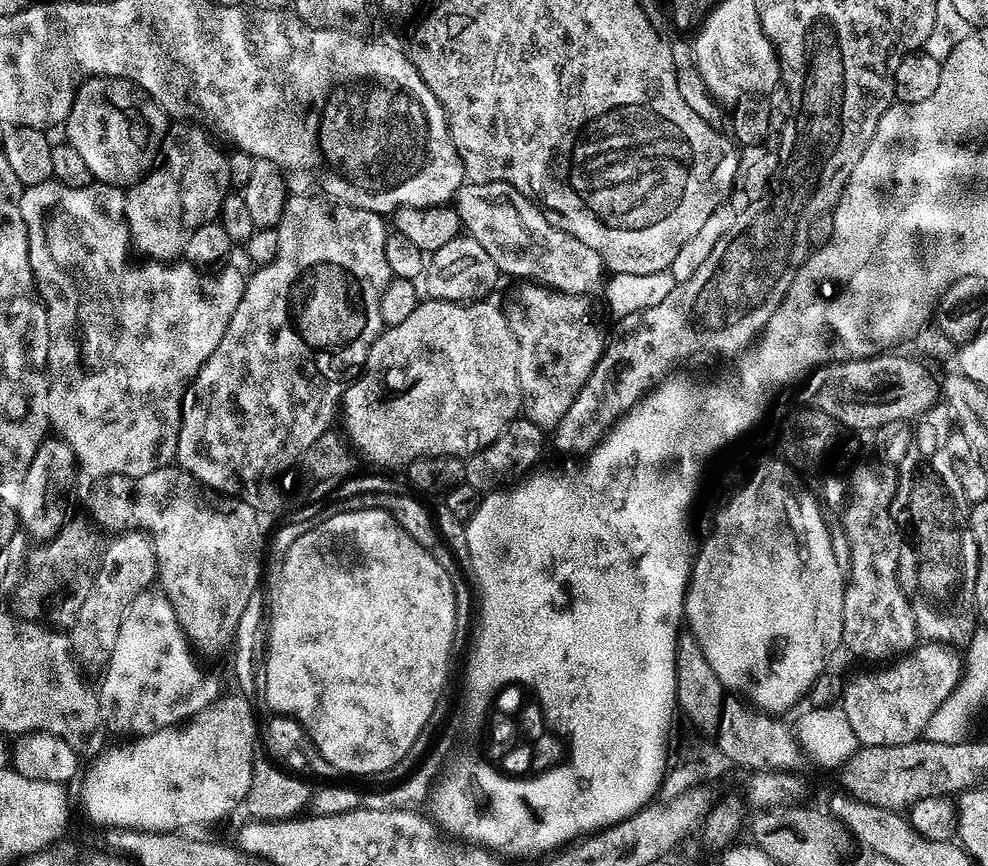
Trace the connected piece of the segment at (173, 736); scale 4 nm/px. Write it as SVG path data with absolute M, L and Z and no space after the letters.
M240 694L234 696L225 695L223 698L211 704L206 710L202 710L196 716L189 717L188 720L179 724L174 724L170 728L163 728L157 732L151 732L145 736L135 737L131 742L124 742L121 748L114 752L114 756L104 757L98 764L90 767L83 773L78 784L78 804L81 809L88 805L88 788L96 788L96 817L91 823L104 827L104 830L115 830L118 828L138 828L141 832L174 832L177 830L188 830L191 824L208 824L211 820L218 820L222 816L228 815L236 807L244 804L246 794L250 790L250 774L252 766L257 759L256 746L258 750L258 726L256 730L256 720L252 717L252 708L247 699Z

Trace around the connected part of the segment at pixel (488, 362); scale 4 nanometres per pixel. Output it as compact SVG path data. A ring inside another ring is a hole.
M421 299L417 304L414 314L410 318L385 327L374 346L368 351L368 363L360 375L348 385L344 391L342 401L342 420L344 416L343 435L354 445L355 451L364 456L372 464L385 464L388 468L404 468L415 465L417 462L427 460L429 456L459 456L467 458L480 451L481 448L490 446L503 434L504 429L517 419L522 412L522 397L520 383L518 382L518 360L520 358L520 343L512 332L507 315L499 312L489 302L465 302L455 304L449 300Z

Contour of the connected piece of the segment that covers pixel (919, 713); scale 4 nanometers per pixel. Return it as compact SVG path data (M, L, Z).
M920 642L895 662L877 667L877 672L864 672L842 684L842 709L859 743L877 748L921 739L931 715L959 686L964 661L955 650L951 643Z

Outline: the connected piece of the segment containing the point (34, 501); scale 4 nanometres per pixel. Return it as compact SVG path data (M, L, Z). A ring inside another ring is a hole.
M59 438L44 439L38 446L38 454L34 454L34 462L30 462L30 470L26 470L26 474L18 482L17 488L20 489L14 500L19 527L33 541L47 542L59 532L66 514L56 503L59 502L60 495L71 486L75 476L78 476L78 465L68 443Z

